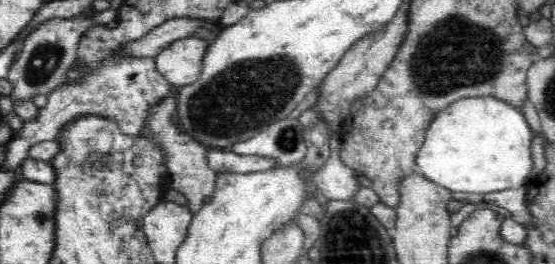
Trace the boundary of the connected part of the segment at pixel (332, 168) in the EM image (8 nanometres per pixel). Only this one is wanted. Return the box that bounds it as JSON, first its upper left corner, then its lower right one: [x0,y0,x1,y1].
[313,136,360,200]

